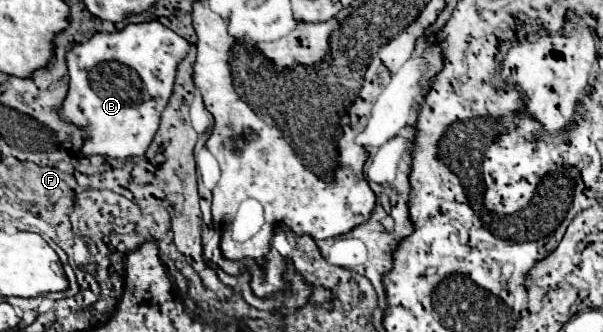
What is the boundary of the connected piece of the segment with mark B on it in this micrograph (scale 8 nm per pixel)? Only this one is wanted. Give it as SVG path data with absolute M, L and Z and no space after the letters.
M156 19L146 23L130 23L114 33L94 33L86 43L72 45L66 51L66 65L70 75L68 95L62 101L58 115L60 119L66 119L68 123L86 131L86 139L80 151L84 155L104 155L118 161L144 157L158 131L160 113L172 95L176 67L188 53L188 47L188 41Z

